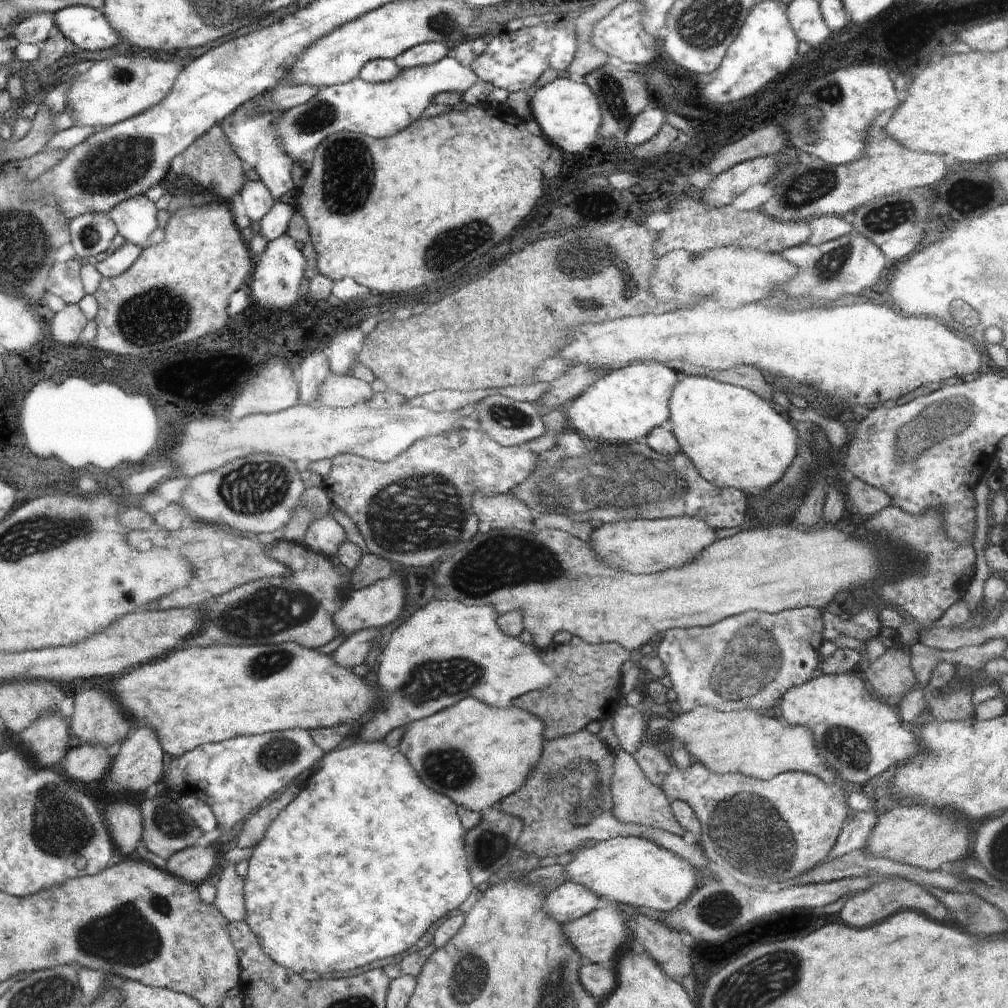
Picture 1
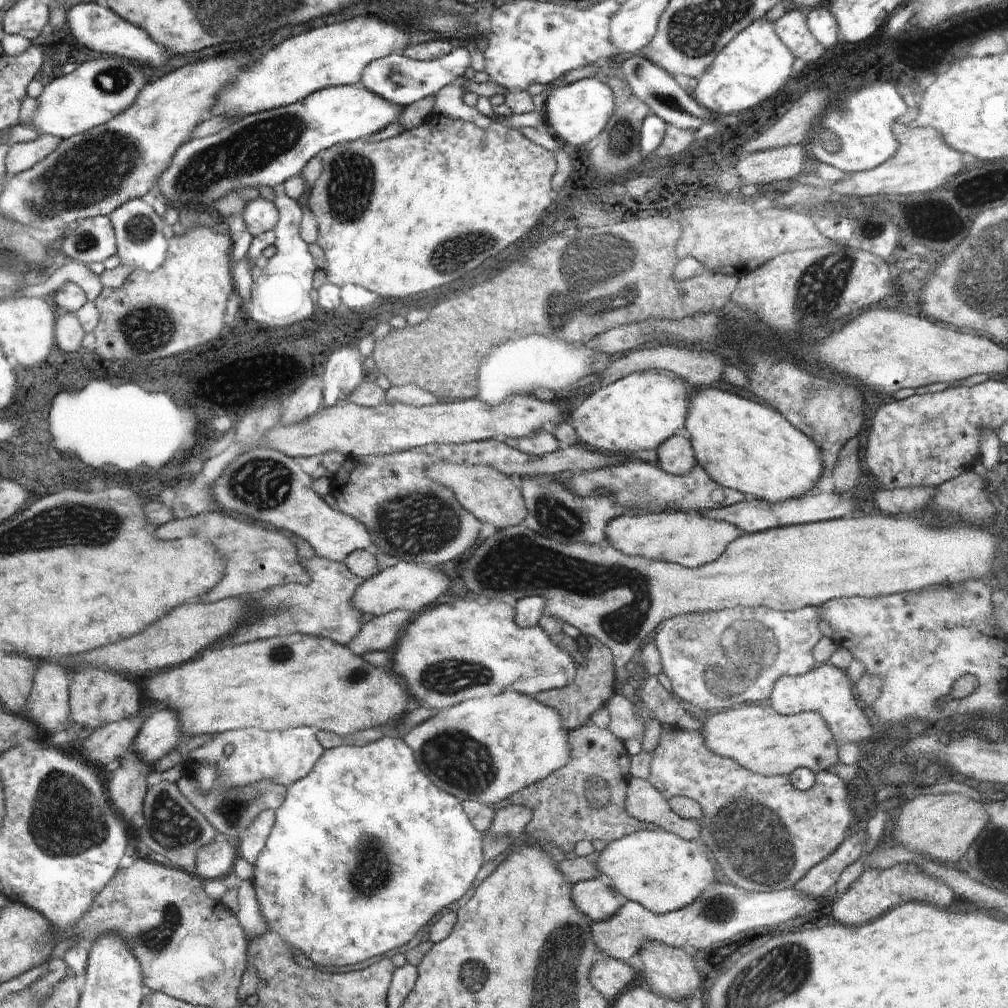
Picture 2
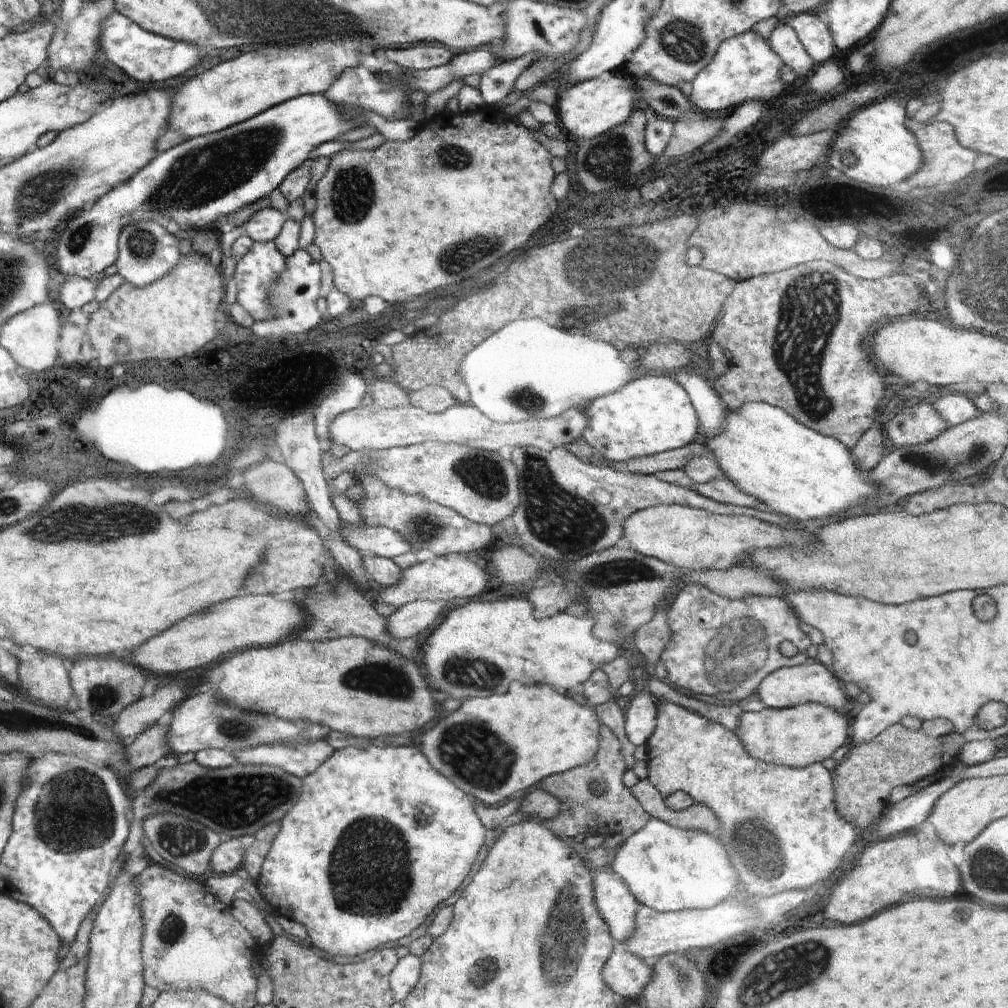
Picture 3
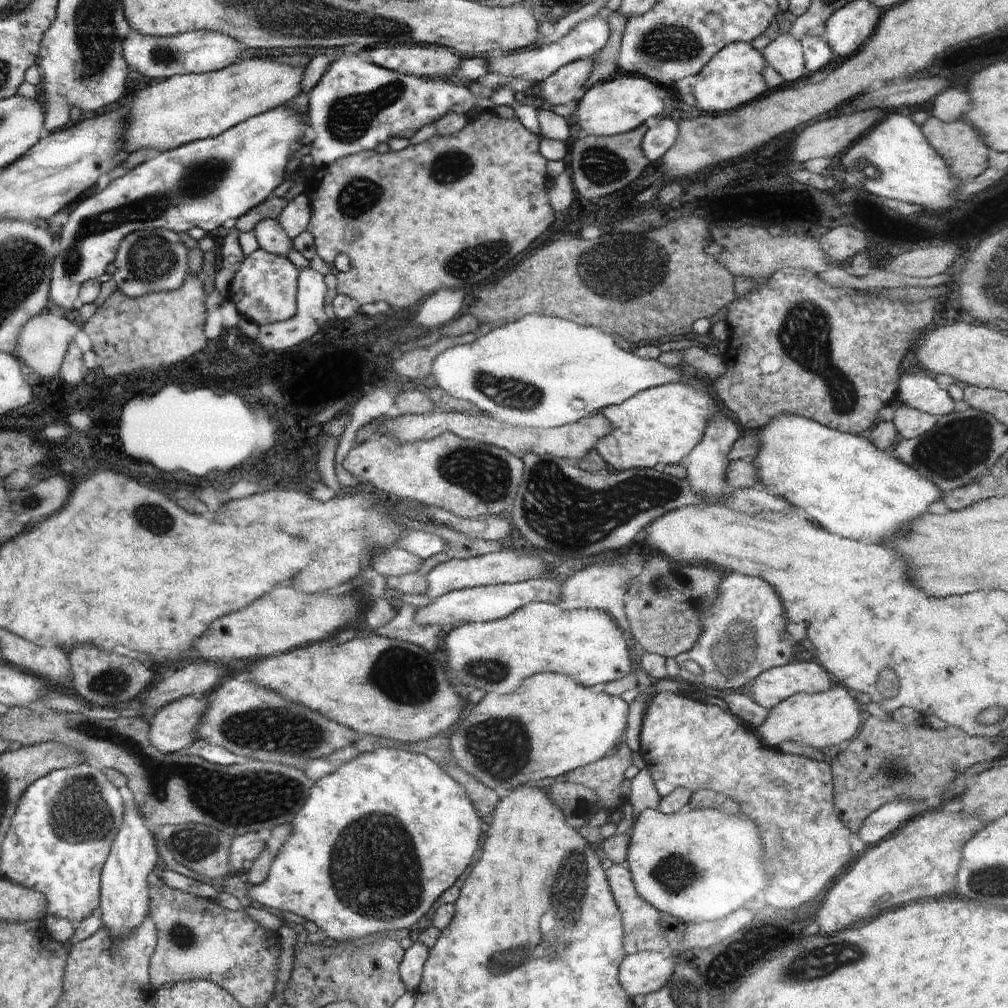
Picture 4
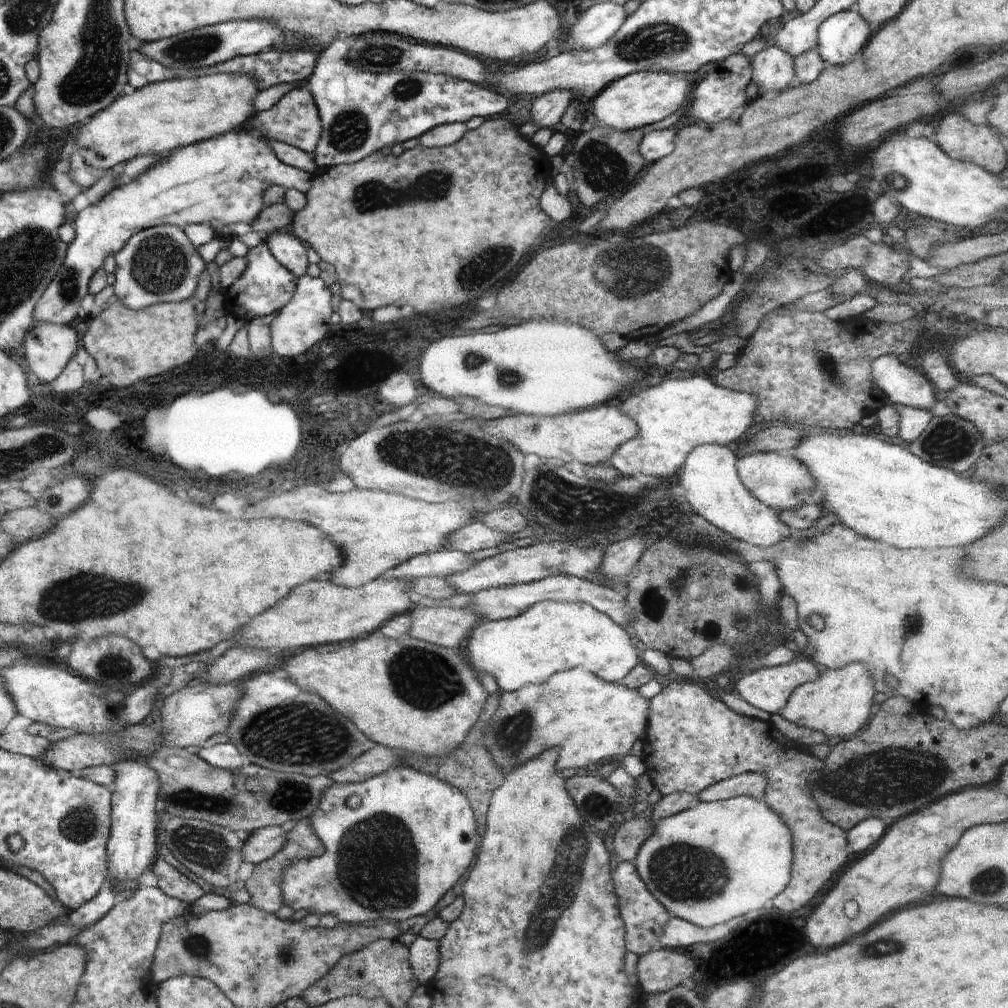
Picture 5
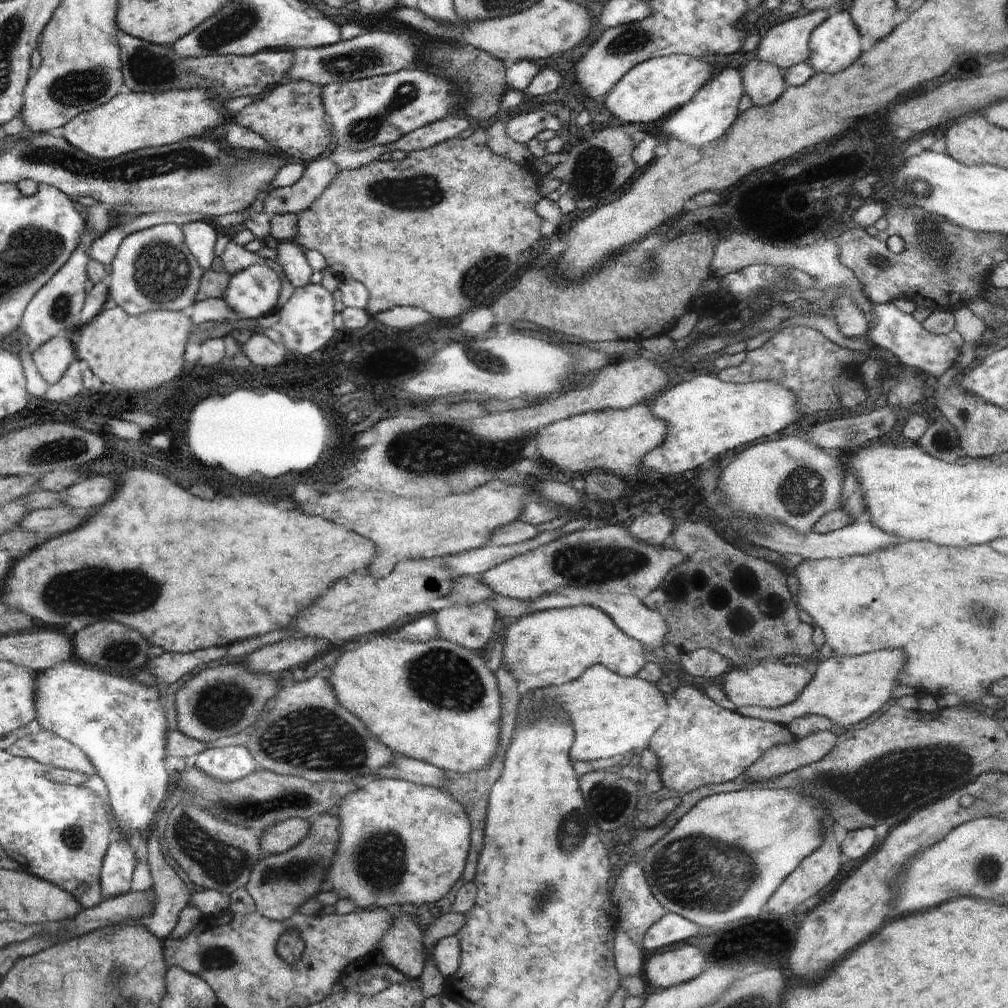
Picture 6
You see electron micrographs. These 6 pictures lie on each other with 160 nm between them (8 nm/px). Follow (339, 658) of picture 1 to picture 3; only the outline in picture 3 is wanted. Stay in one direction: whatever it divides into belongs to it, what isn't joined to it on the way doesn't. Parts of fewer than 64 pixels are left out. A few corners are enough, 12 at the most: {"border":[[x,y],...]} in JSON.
{"border":[[412,601],[387,616],[388,634],[423,634],[447,601]]}

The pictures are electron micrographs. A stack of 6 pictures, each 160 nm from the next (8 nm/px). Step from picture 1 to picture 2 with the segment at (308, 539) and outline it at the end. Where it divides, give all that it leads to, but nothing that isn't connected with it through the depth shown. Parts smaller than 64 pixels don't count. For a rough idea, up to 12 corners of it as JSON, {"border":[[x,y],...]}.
{"border":[[242,452],[211,493],[224,510],[302,537],[319,557],[378,552],[294,457]]}

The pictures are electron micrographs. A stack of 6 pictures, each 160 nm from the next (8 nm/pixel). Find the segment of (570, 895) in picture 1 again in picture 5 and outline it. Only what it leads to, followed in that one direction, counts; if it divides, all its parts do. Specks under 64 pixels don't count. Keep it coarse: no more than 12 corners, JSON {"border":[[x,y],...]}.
{"border":[[634,862],[614,870],[625,945],[636,956],[660,949],[671,915]]}

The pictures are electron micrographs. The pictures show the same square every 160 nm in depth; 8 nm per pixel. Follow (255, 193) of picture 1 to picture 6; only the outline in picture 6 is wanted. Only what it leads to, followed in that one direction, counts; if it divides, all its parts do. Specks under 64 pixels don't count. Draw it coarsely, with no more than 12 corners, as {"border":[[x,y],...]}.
{"border":[[294,240],[277,244],[277,260],[295,287],[311,282],[305,250]]}

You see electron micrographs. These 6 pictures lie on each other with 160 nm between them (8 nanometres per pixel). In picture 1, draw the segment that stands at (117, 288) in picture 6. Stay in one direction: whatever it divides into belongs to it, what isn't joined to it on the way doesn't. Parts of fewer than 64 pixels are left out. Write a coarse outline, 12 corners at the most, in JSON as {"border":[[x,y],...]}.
{"border":[[145,195],[108,212],[124,240],[145,248],[158,226],[157,206]]}

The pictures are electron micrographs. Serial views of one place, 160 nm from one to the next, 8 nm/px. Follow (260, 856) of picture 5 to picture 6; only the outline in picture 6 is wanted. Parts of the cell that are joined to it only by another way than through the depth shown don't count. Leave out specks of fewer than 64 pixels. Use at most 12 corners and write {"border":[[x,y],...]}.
{"border":[[292,817],[261,835],[264,856],[300,844],[312,820]]}

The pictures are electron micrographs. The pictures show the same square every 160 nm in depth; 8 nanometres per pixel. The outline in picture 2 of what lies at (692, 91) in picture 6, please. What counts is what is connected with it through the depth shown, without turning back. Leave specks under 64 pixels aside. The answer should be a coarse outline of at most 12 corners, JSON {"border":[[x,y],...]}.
{"border":[[597,77],[546,92],[544,122],[584,146],[609,122],[616,101]]}

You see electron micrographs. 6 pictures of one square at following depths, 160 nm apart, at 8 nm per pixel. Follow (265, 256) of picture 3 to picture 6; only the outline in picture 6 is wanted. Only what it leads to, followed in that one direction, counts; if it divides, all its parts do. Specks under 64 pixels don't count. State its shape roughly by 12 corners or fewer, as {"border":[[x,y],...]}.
{"border":[[264,262],[231,275],[238,318],[274,310],[282,280]]}

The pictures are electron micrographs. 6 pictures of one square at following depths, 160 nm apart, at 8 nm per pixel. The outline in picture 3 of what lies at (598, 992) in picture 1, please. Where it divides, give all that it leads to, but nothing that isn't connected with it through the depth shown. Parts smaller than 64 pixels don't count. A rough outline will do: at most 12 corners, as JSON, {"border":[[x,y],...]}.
{"border":[[617,945],[606,984],[628,1000],[642,997],[652,967]]}

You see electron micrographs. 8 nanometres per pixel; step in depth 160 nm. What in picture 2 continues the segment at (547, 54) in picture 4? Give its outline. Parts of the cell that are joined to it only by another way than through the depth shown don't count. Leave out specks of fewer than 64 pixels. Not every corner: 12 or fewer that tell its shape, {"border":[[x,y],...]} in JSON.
{"border":[[466,47],[441,59],[394,52],[368,64],[362,86],[405,107],[469,67]]}

